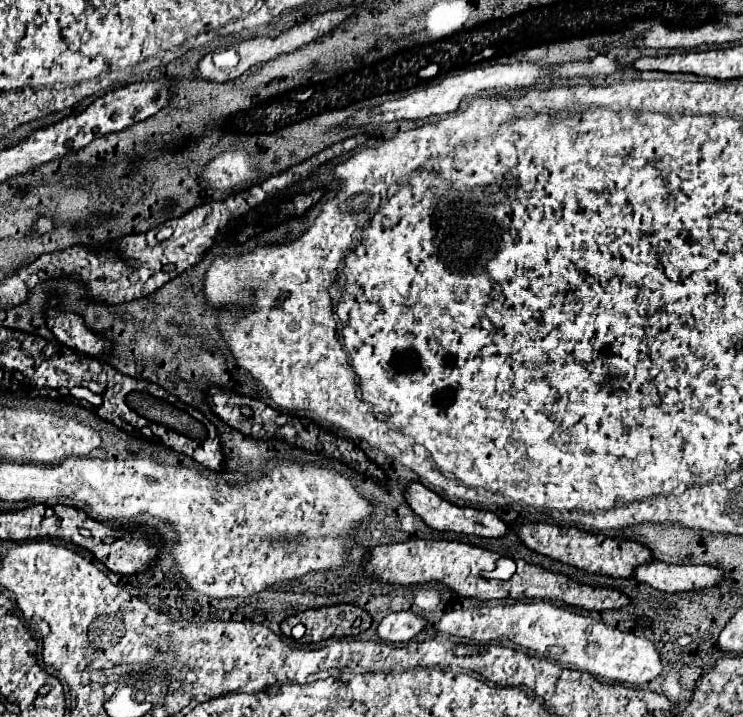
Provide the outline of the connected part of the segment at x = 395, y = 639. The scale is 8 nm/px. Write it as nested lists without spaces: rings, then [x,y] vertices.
[[[399,611],[389,613],[377,627],[377,633],[383,641],[389,643],[409,643],[415,635],[419,635],[425,629],[427,621],[421,615],[415,615],[411,611]]]

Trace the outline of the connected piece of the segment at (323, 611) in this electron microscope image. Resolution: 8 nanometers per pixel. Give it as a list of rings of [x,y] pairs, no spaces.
[[[333,605],[333,607],[321,607],[321,609],[309,609],[303,613],[297,613],[293,617],[287,617],[281,623],[281,631],[291,637],[291,629],[303,623],[307,627],[303,635],[303,643],[319,643],[323,639],[331,637],[355,637],[369,629],[371,615],[355,605]]]

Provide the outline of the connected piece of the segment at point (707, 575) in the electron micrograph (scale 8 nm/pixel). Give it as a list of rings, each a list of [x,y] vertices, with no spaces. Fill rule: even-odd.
[[[651,561],[649,565],[637,565],[633,569],[633,579],[639,583],[647,583],[659,591],[677,593],[719,585],[723,573],[709,565],[671,565]]]

